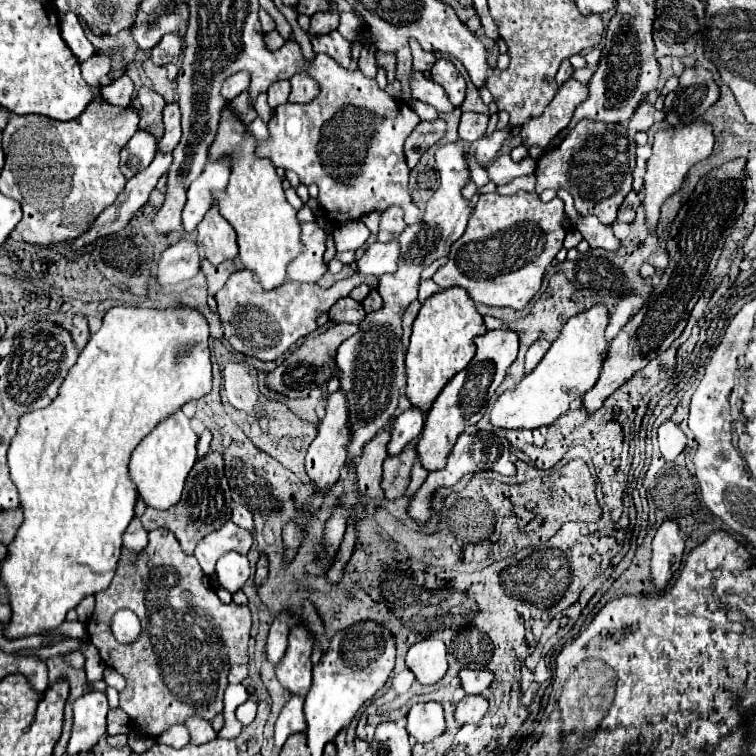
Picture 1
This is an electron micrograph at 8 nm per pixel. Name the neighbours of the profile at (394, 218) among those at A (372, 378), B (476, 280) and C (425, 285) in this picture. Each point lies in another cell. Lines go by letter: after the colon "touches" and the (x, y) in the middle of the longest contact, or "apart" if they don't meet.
A: touches (401, 233)
B: apart
C: apart

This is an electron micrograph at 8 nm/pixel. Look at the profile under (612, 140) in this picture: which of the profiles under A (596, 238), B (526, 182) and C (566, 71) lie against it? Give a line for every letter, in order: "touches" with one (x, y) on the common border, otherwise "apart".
A: touches (579, 212)
B: touches (535, 182)
C: apart

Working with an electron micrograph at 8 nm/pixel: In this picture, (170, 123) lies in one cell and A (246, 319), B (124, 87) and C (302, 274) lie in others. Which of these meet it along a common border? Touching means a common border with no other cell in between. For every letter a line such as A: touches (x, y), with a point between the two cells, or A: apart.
A: apart
B: apart
C: apart

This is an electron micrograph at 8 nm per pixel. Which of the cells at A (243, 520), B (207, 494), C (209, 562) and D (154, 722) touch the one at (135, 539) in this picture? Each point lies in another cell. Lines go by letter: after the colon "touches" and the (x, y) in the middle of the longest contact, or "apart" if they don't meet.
A: apart
B: touches (142, 524)
C: apart
D: touches (141, 549)

